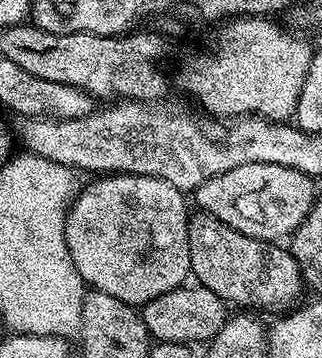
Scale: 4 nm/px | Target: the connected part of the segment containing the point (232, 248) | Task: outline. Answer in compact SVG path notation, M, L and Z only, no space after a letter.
M207 213L193 214L188 221L188 231L191 274L195 282L213 290L228 305L237 303L240 309L284 313L299 297L300 287L305 286L298 261L291 250L279 242L238 233L238 229L230 229L230 225Z

